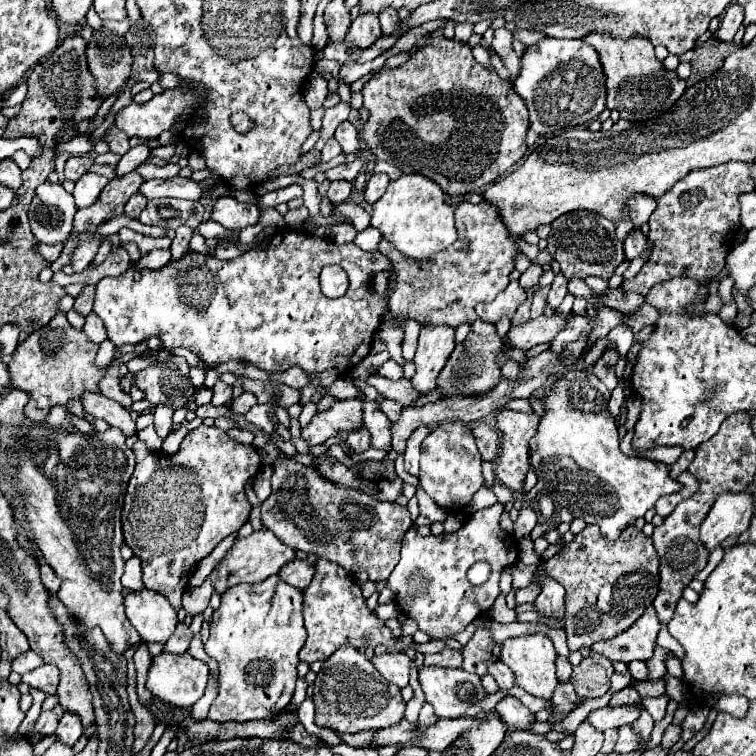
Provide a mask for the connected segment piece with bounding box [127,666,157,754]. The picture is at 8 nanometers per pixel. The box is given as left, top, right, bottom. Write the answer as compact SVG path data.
M131 666L129 672L129 686L127 686L127 692L129 692L129 702L131 702L131 708L133 708L133 714L137 718L137 724L135 724L135 742L133 742L133 748L131 752L137 754L145 748L147 740L151 738L153 734L153 728L155 728L155 716L151 716L151 712L147 712L147 706L143 706L139 700L137 700L137 692L135 692L135 668Z

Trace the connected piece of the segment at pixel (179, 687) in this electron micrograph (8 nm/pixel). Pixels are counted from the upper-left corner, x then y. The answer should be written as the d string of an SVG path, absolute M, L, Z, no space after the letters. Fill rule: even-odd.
M161 652L159 656L153 658L151 668L149 668L149 676L147 676L147 690L161 698L163 702L177 706L177 708L189 708L193 706L205 692L209 680L209 668L205 662L193 658L191 654L167 654Z

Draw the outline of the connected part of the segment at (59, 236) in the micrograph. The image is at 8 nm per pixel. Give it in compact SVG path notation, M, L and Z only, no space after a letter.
M45 182L37 188L29 204L29 224L39 242L63 242L73 228L75 212L73 196L61 184Z

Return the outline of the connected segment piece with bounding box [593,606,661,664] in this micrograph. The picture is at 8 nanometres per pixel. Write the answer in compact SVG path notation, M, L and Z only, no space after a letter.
M649 606L629 630L611 640L601 640L599 644L593 644L593 650L601 656L607 656L609 660L621 660L625 664L633 660L649 660L655 650L659 628L661 626L657 620L657 612L653 606Z

